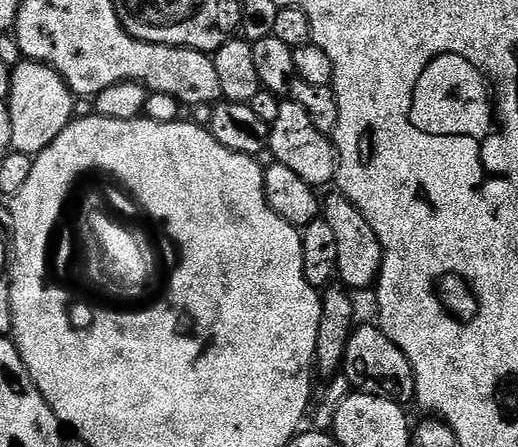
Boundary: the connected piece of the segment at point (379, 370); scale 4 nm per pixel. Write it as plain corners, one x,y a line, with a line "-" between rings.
379,325
357,326
346,345
342,364
343,378
348,378
349,388
365,395
377,395
401,405
408,405
416,398
416,370
406,361
406,353
386,337

